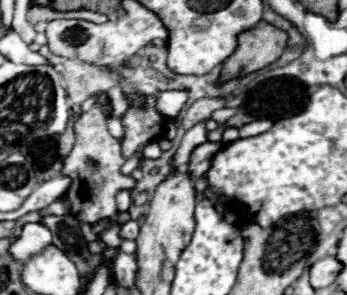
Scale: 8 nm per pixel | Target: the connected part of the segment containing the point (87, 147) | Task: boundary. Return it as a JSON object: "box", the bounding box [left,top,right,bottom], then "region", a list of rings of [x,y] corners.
{"box":[41,103,135,222],"region":[[[110,103],[103,106],[94,104],[89,112],[83,112],[73,128],[75,128],[75,146],[71,154],[63,160],[63,174],[71,176],[70,192],[87,192],[89,198],[85,202],[71,200],[69,196],[59,198],[49,208],[45,208],[41,214],[73,214],[79,222],[97,222],[103,218],[115,220],[117,218],[117,206],[115,206],[115,194],[123,188],[133,188],[135,180],[131,176],[121,176],[121,166],[125,158],[121,156],[121,144],[117,138],[109,134],[107,130],[107,116],[113,113]]]}

